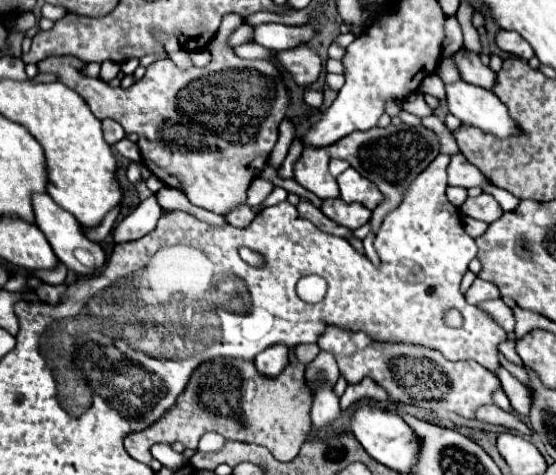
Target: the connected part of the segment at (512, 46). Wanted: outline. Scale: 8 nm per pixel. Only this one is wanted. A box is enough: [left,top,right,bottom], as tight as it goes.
[497,30,535,60]

